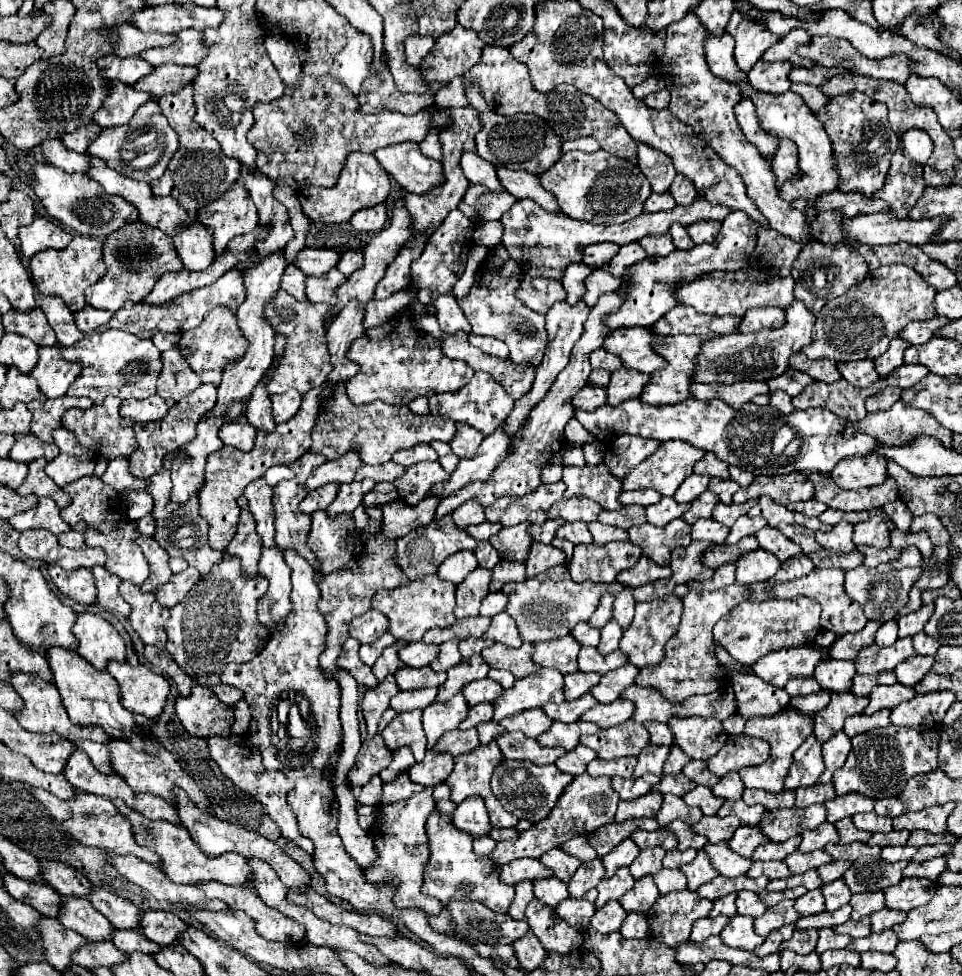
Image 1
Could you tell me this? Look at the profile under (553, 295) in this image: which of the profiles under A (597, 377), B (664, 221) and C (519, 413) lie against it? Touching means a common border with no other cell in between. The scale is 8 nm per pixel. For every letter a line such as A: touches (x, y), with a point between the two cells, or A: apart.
A: apart
B: touches (541, 276)
C: touches (554, 304)

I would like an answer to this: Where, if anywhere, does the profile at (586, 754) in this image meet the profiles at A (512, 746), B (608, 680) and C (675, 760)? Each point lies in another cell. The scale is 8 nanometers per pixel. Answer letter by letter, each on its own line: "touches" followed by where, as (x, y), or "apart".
A: touches (559, 758)
B: apart
C: apart

